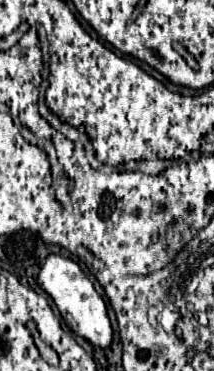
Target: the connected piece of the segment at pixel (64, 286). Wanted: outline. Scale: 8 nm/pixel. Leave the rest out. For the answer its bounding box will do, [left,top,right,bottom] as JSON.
[37,255,113,349]

